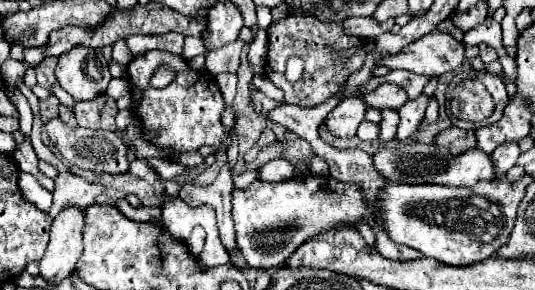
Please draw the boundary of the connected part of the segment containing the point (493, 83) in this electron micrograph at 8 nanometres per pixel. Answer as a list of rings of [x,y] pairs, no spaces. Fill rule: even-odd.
[[[472,71],[472,77],[476,77],[478,81],[482,81],[482,83],[484,83],[484,87],[488,89],[488,93],[492,95],[492,99],[494,99],[494,103],[496,103],[494,113],[484,121],[484,125],[492,125],[492,123],[496,123],[496,121],[502,117],[504,105],[508,103],[506,87],[504,87],[504,83],[500,81],[500,77],[488,77],[488,75],[480,73],[480,71],[478,71],[478,73],[474,73],[474,71]]]

